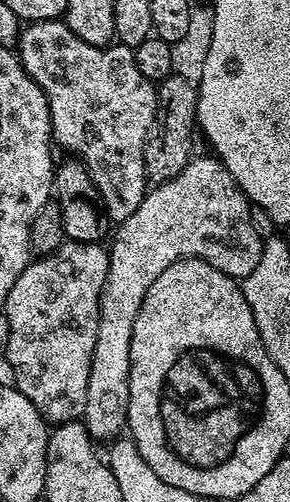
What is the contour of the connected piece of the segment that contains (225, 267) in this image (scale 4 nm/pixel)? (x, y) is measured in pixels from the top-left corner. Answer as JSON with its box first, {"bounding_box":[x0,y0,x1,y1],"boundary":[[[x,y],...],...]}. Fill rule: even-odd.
{"bounding_box":[82,156,265,443],"boundary":[[[196,156],[186,164],[186,168],[182,168],[182,172],[178,172],[178,176],[153,185],[145,193],[142,204],[138,204],[138,212],[115,227],[112,246],[108,250],[108,275],[100,297],[98,340],[94,344],[90,384],[86,388],[86,408],[82,415],[88,435],[97,443],[119,438],[125,429],[130,400],[130,340],[134,336],[134,320],[138,320],[142,300],[146,300],[150,284],[154,284],[154,280],[158,280],[158,276],[162,276],[170,264],[183,258],[200,258],[237,280],[250,276],[262,256],[265,241],[256,231],[252,214],[254,215],[254,210],[247,196],[240,191],[240,185],[234,176],[230,176],[224,163],[215,156]]]}

